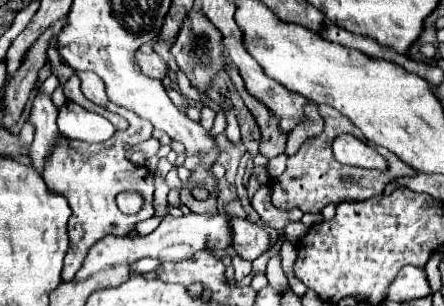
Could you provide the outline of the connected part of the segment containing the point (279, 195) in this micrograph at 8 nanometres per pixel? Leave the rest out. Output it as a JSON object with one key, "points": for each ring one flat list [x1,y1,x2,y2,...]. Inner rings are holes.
{"points":[[318,105,318,113,324,119,324,131,300,147,300,151,288,159,288,167,282,173,282,177,272,179,270,183,270,195,272,195,272,205,278,209,294,209,298,207,302,213,320,213,328,203,342,203,342,201,362,201,374,195,380,195,378,187,378,171,368,171,360,167,346,167,340,165,334,155,332,155,332,141,340,133,352,133,362,137,360,129,340,115,336,109,330,105]]}

